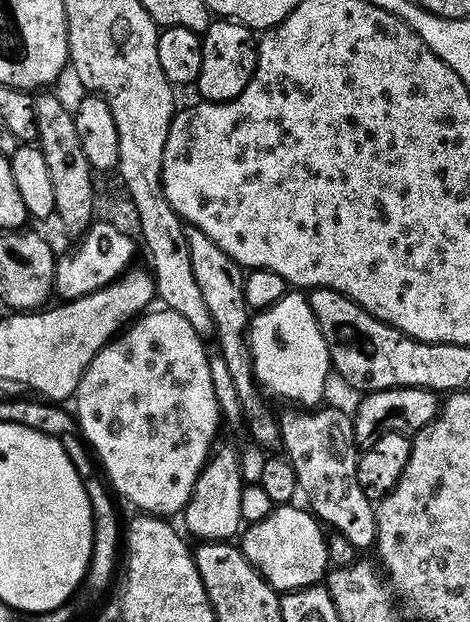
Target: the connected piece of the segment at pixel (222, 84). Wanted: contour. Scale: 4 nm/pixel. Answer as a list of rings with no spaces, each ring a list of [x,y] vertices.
[[[213,19],[202,34],[202,70],[194,85],[195,91],[200,91],[199,99],[204,102],[223,102],[242,94],[256,72],[257,47],[258,40],[253,29],[236,20]]]

